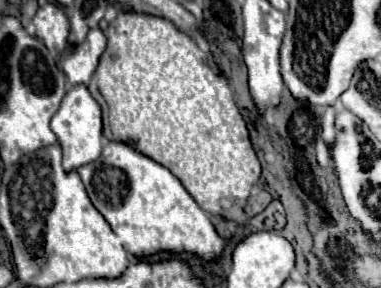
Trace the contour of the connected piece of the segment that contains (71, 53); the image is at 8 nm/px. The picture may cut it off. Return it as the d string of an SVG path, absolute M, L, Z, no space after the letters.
M91 28L83 44L79 44L77 48L65 50L59 66L67 74L69 82L87 84L97 68L97 62L103 54L105 46L107 46L105 34L99 28Z

